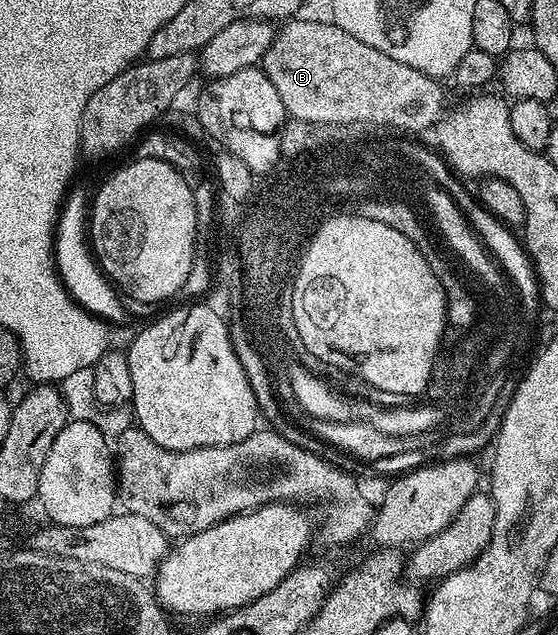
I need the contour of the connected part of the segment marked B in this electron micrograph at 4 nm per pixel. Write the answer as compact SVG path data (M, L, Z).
M289 19L276 30L271 47L261 60L267 79L279 91L283 107L294 122L315 123L316 125L371 125L382 127L387 123L403 124L408 130L432 130L446 112L445 89L436 76L415 71L383 51L375 51L368 43L359 43L355 35L347 35L343 27L325 21L301 21Z

